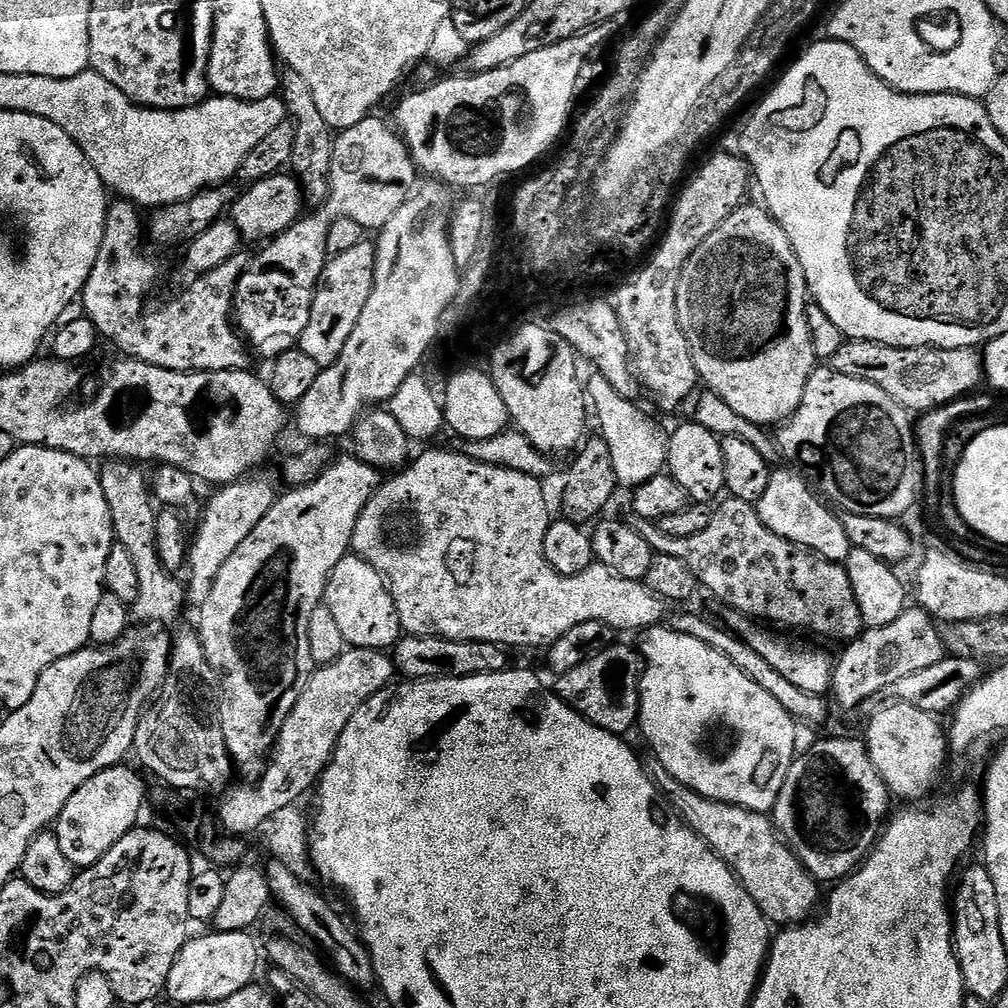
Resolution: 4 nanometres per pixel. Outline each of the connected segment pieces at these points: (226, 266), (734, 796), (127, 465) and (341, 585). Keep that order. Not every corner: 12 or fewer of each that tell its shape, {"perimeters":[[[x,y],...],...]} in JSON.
{"perimeters":[[[109,203],[83,315],[162,370],[247,369],[237,255],[148,312],[141,209]],[[643,633],[638,728],[690,790],[771,813],[793,720],[737,664]],[[133,461],[99,469],[115,543],[138,573],[131,615],[179,618],[186,588],[162,566],[158,508]],[[359,554],[334,566],[326,603],[345,645],[388,650],[392,591]]]}

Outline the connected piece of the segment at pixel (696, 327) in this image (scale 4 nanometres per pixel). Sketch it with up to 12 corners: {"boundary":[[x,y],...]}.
{"boundary":[[737,208],[678,278],[699,379],[755,424],[818,367],[802,262]]}

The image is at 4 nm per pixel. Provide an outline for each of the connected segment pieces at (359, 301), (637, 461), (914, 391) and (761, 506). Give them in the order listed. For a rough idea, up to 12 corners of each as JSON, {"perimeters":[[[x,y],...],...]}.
{"perimeters":[[[376,245],[331,257],[298,345],[321,369],[342,354],[375,274]],[[606,376],[585,391],[617,483],[663,473],[667,431]],[[845,339],[833,372],[912,414],[975,393],[974,348]],[[792,469],[754,506],[778,538],[833,562],[854,549],[843,519]]]}

